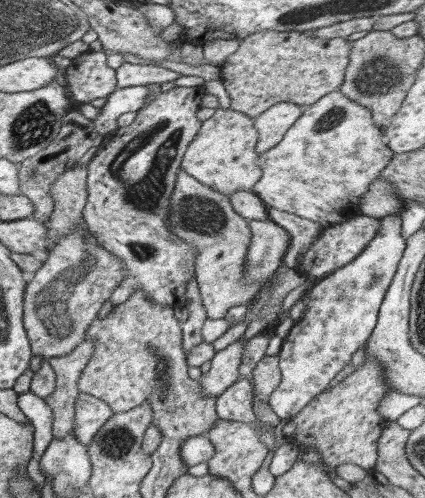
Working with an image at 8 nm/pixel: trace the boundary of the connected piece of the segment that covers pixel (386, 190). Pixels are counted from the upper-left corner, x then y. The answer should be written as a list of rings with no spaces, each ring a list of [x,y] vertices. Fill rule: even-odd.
[[[378,177],[370,183],[369,189],[360,197],[360,211],[362,216],[377,219],[398,214],[401,201],[398,200],[392,185]]]

